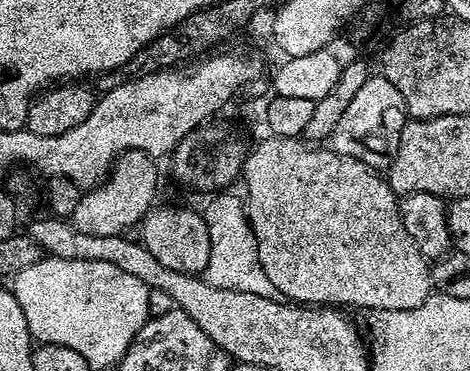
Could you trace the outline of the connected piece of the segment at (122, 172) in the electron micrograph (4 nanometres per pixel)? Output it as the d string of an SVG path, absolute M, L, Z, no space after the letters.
M130 149L129 152L120 155L118 159L115 160L114 165L112 165L110 173L103 178L103 182L96 185L94 189L84 192L82 196L80 196L79 202L77 203L77 211L73 211L73 215L69 219L71 224L77 227L77 231L83 231L85 235L123 235L128 231L131 231L127 229L133 228L134 225L136 228L136 226L142 222L144 215L156 204L155 192L159 189L159 169L155 165L158 165L156 158L149 156L147 153L141 152L140 149Z

